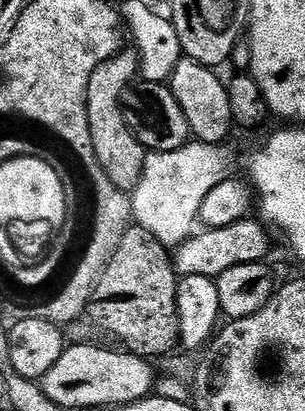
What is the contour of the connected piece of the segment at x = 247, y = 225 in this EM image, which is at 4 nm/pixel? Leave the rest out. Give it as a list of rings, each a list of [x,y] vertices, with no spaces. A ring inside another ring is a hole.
[[[254,217],[242,218],[234,225],[224,226],[222,229],[209,228],[201,232],[193,234],[173,250],[173,267],[179,278],[186,276],[216,278],[238,265],[263,262],[270,253],[269,230],[263,222]]]

